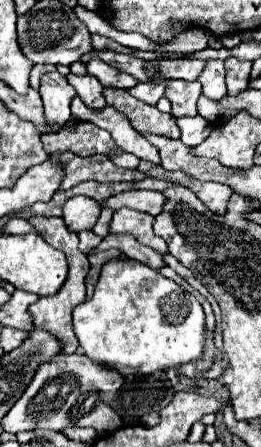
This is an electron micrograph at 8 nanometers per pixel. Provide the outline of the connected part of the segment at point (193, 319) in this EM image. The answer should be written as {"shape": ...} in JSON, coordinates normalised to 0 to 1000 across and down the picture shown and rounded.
{"shape":[[[494,577],[418,582],[349,671],[280,694],[303,779],[349,805],[479,837],[586,837],[770,801],[785,702],[770,680],[663,626]]]}

